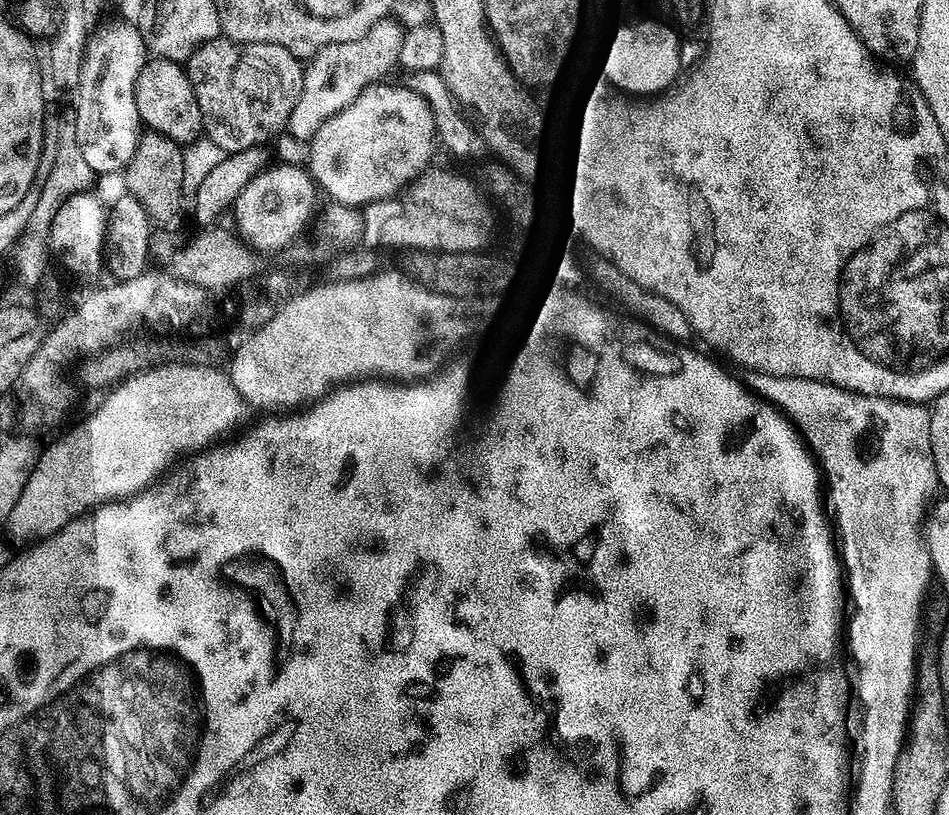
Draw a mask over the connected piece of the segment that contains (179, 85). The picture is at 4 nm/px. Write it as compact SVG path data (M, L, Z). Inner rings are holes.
M159 58L145 62L134 86L134 102L138 102L140 123L145 129L157 132L181 146L201 139L202 114L183 63Z

